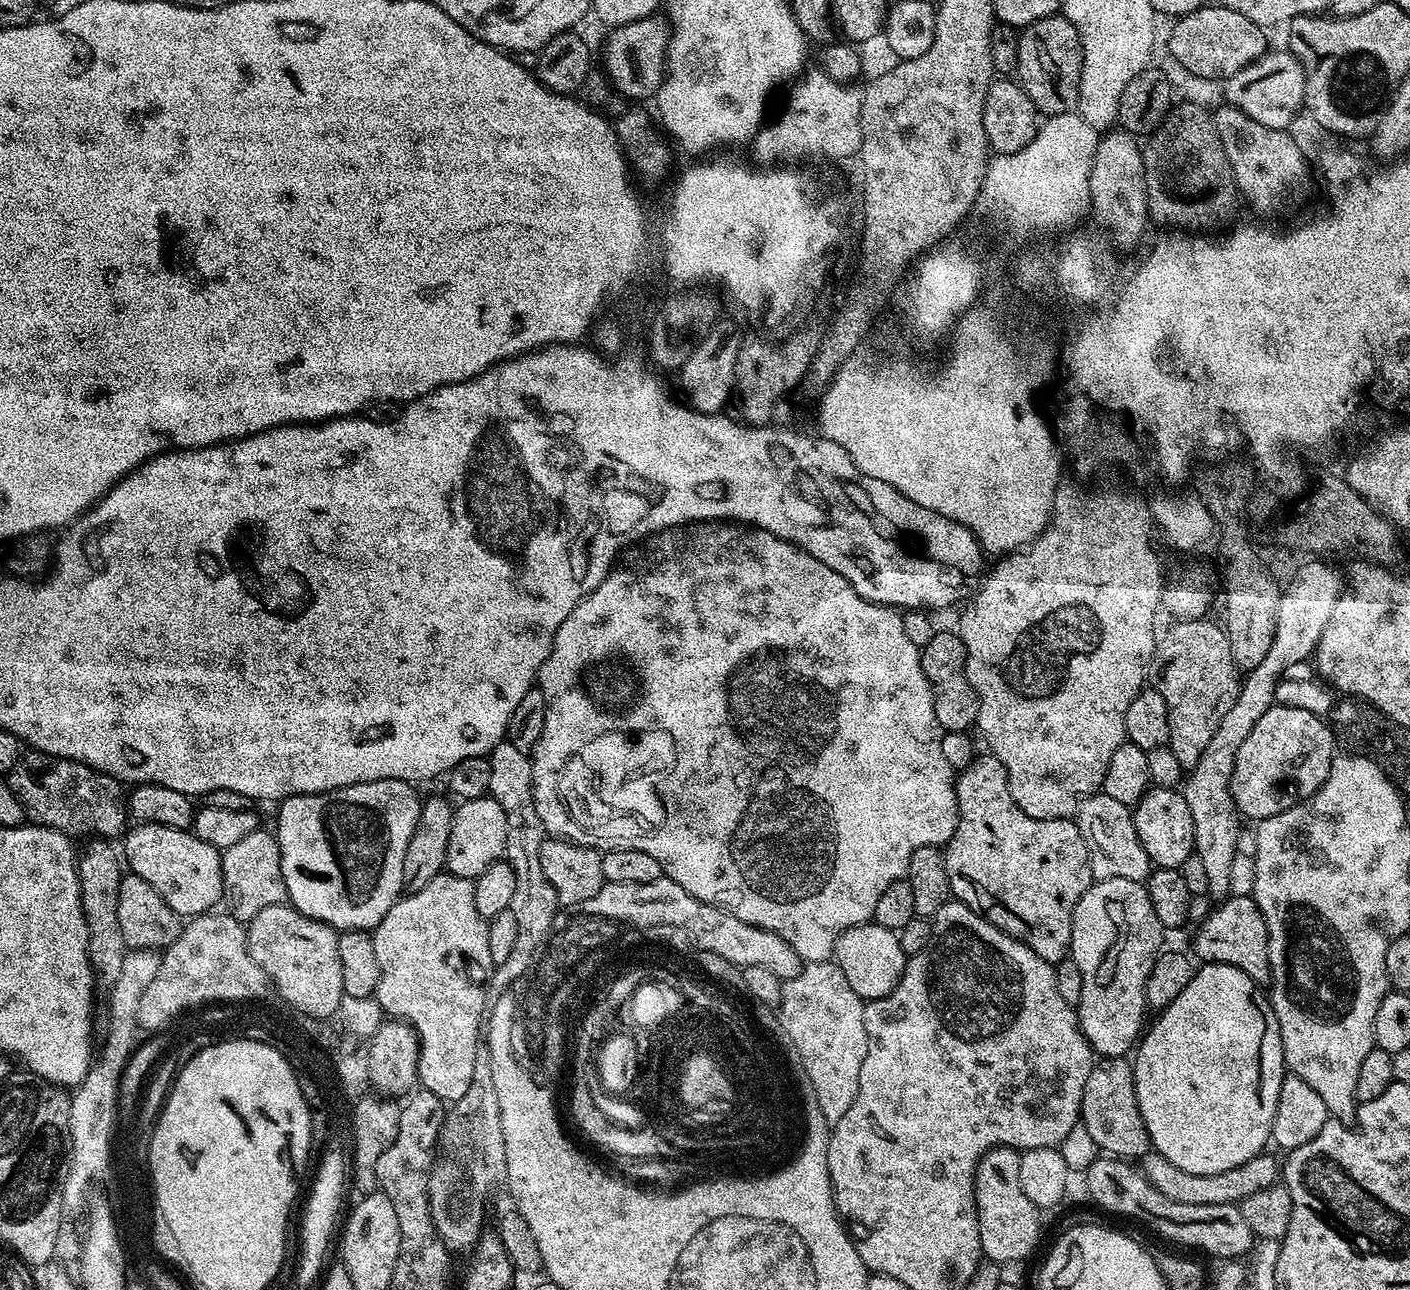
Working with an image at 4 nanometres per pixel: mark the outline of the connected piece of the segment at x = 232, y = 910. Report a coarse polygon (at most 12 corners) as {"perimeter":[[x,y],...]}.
{"perimeter":[[271,831],[223,849],[223,899],[235,920],[288,900]]}

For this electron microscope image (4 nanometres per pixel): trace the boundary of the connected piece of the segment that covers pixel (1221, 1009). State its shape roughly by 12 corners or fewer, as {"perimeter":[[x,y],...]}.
{"perimeter":[[1204,962],[1132,1064],[1152,1148],[1222,1174],[1272,1138],[1265,989]]}

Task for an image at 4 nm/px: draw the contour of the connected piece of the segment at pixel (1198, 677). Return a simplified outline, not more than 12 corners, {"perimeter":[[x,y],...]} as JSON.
{"perimeter":[[1173,623],[1152,654],[1167,747],[1198,766],[1242,683],[1225,629]]}

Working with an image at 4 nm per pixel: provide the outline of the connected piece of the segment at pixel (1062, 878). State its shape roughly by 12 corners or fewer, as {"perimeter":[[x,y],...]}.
{"perimeter":[[1008,771],[956,777],[952,896],[1057,965],[1094,883],[1071,819],[1030,818]]}

